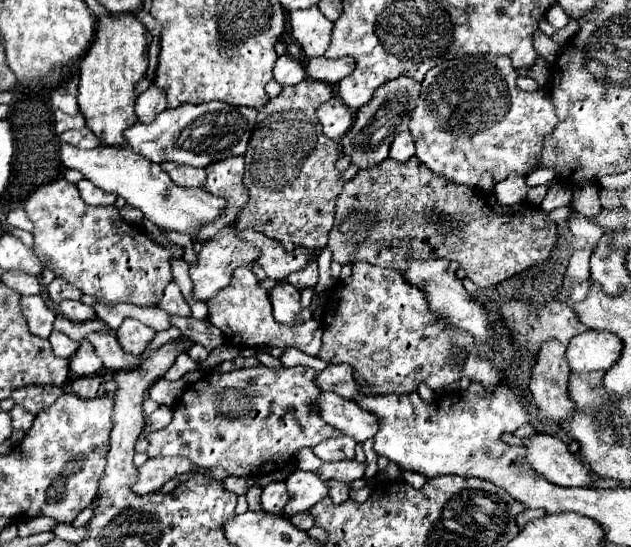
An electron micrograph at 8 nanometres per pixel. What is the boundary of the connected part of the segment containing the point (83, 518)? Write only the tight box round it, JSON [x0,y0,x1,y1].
[72,497,99,526]

